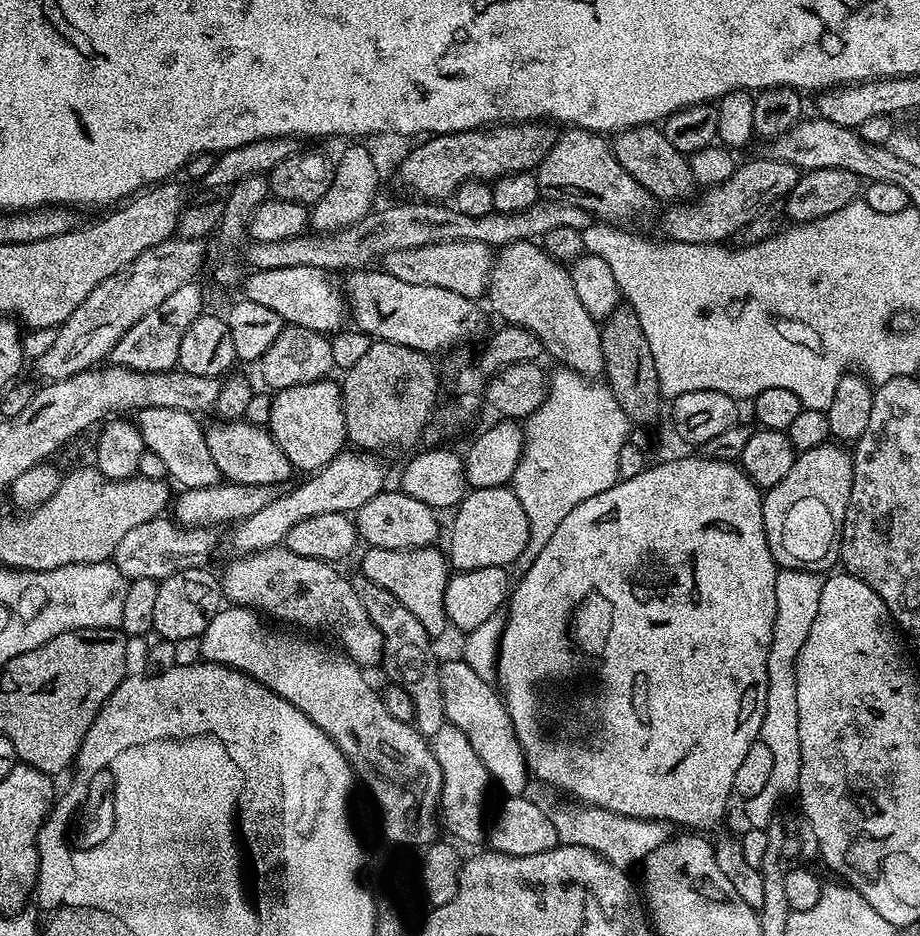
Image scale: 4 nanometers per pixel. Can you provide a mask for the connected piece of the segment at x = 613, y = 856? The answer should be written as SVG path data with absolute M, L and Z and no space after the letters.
M591 806L572 807L576 808L556 808L550 812L554 826L558 830L560 843L594 850L614 866L625 870L631 869L631 864L643 865L644 859L650 853L658 850L662 842L672 839L674 835L673 825L662 820L639 820Z

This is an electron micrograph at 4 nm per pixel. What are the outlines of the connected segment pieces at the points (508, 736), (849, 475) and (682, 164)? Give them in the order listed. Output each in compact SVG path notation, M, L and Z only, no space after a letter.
M462 658L444 660L440 665L440 685L442 686L442 706L444 719L455 728L460 728L470 738L470 746L486 766L489 777L508 796L525 795L530 773L528 761L525 760L512 730L512 719L504 707L501 695L488 685L483 676L474 674L468 663Z
M836 442L819 444L814 450L799 453L786 473L786 478L778 482L778 486L767 489L762 499L762 522L766 530L766 542L770 546L770 554L781 569L793 568L803 572L827 573L833 563L840 559L840 531L846 518L846 506L850 502L850 490L854 482L852 469L852 452Z
M659 127L627 128L615 137L614 151L618 162L622 162L622 170L626 170L626 174L630 174L630 178L634 178L634 182L641 184L657 201L684 202L697 191L698 185L691 173L689 157L674 150Z

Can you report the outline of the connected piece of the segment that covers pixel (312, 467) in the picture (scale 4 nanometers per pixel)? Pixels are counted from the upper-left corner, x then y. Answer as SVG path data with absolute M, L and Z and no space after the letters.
M329 378L281 388L272 396L267 429L297 473L317 472L339 452L345 451L348 435L344 421L344 397L341 385L334 381Z

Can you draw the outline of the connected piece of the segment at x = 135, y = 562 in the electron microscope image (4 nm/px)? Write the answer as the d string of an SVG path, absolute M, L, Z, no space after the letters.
M172 518L142 522L142 526L134 526L118 542L114 563L128 581L150 578L159 582L178 570L207 565L208 555L216 548L216 534L211 528L186 528Z

